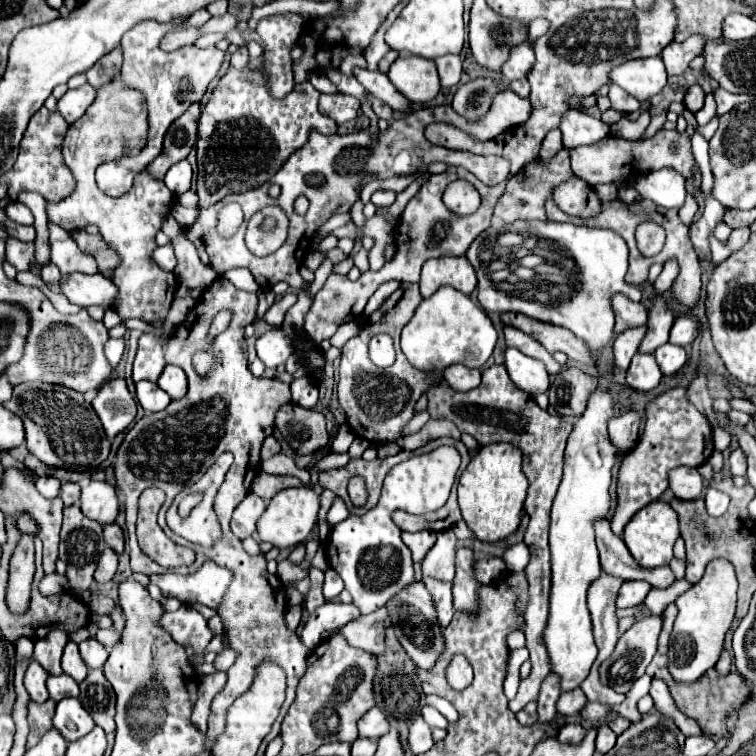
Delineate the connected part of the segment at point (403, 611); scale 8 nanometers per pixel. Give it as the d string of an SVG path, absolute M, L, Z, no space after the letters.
M423 582L409 584L403 592L399 592L393 600L387 602L387 608L391 614L395 634L397 634L399 642L403 644L403 648L407 650L409 658L419 668L425 668L425 670L433 668L433 664L437 662L437 658L445 650L445 636L443 636L441 624L437 624L437 610L433 608L433 598L429 596Z

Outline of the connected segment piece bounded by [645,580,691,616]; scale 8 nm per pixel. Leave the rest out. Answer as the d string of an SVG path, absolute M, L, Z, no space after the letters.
M677 580L677 582L673 582L669 588L663 588L663 590L651 588L651 592L649 592L647 598L645 598L645 606L649 608L649 612L651 612L653 616L661 616L663 610L665 610L671 602L675 602L675 598L677 598L679 594L683 594L689 586L691 586L691 584L689 584L687 580Z

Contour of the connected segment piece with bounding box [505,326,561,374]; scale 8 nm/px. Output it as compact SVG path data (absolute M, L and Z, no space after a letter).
M505 326L505 342L507 342L507 346L513 346L513 348L521 350L527 356L541 360L549 374L557 374L561 370L561 366L553 360L553 356L537 340L533 340L529 334L525 334L525 332L517 330L517 328Z

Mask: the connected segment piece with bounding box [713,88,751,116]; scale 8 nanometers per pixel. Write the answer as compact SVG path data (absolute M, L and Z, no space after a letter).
M721 88L715 90L713 96L715 96L715 102L717 102L717 116L723 116L725 112L733 110L737 104L751 100L751 96L747 96L747 94L731 94L731 92L725 92Z

